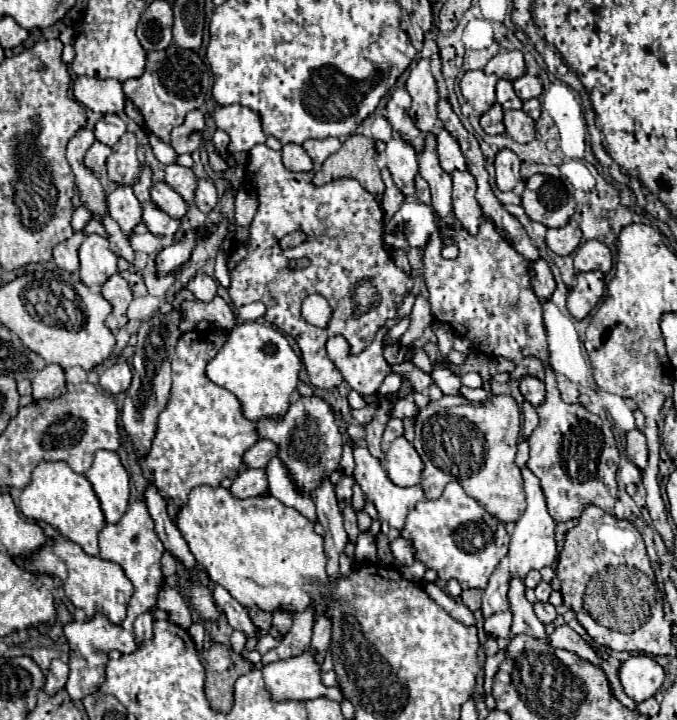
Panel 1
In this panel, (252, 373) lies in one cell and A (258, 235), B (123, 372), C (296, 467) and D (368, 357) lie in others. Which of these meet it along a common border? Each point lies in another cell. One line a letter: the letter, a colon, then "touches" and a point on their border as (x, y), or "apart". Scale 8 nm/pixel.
A: touches (271, 325)
B: apart
C: touches (278, 419)
D: apart

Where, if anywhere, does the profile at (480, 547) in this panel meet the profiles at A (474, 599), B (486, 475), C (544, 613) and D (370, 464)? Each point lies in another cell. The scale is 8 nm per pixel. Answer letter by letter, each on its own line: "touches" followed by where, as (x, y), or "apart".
A: touches (472, 588)
B: touches (470, 496)
C: apart
D: touches (409, 512)

